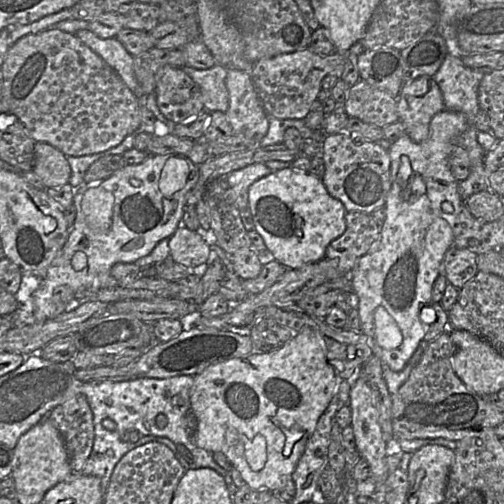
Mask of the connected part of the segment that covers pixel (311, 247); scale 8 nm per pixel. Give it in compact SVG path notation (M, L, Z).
M294 168L273 171L249 187L248 199L257 232L274 259L288 269L322 260L327 246L346 229L343 203L333 198L322 179L310 172Z

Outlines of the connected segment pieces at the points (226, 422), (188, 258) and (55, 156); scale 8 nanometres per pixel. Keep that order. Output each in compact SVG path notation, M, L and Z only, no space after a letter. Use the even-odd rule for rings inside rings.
M302 329L274 351L249 354L248 356L212 364L203 372L194 376L194 383L189 394L190 409L197 420L196 444L211 453L222 452L225 454L231 464L240 472L244 482L252 489L270 490L275 494L283 489L289 480L292 480L292 474L305 450L307 441L315 431L320 416L326 410L333 397L334 384L335 369L326 357L325 345L321 335L313 329Z
M177 228L169 238L170 257L185 267L207 266L211 247L203 237L188 228Z
M36 142L32 171L46 188L61 187L70 181L71 168L67 156L56 147Z

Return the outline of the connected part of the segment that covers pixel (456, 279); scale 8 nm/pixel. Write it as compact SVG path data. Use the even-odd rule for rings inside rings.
M450 247L443 258L443 274L459 290L478 272L477 254L466 248Z

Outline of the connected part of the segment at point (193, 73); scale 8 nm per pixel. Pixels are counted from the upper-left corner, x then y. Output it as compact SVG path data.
M216 63L206 70L189 66L183 66L182 70L199 86L205 111L225 113L228 110L229 93L226 87L228 68Z

